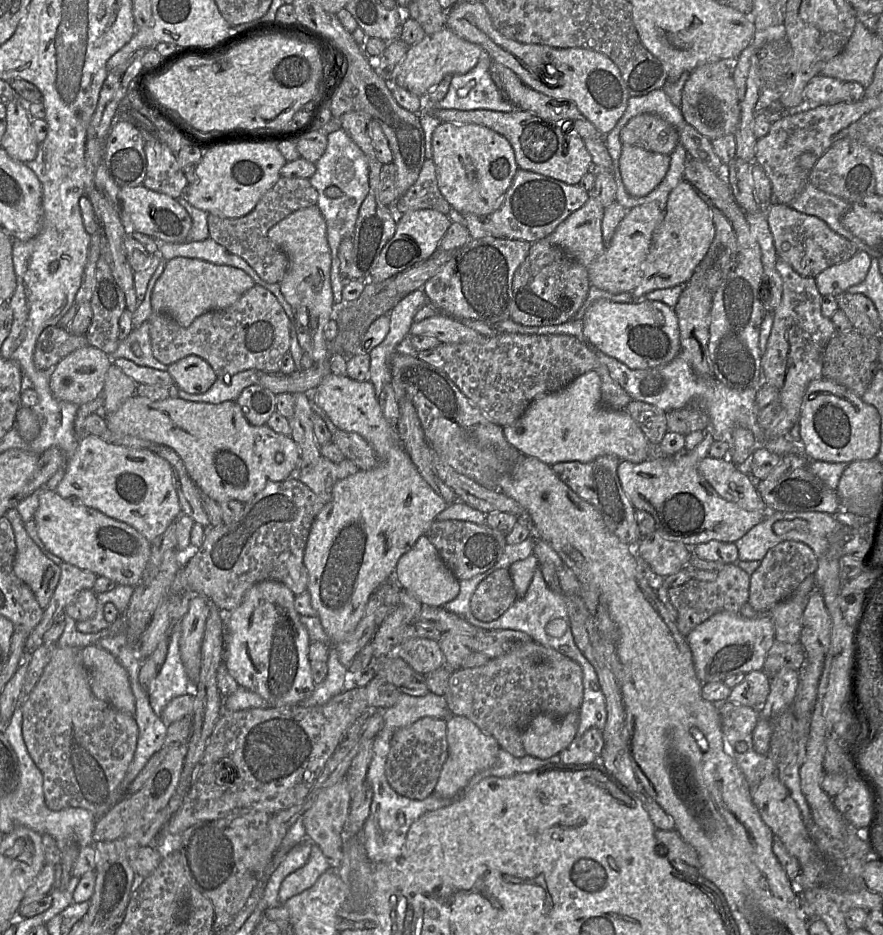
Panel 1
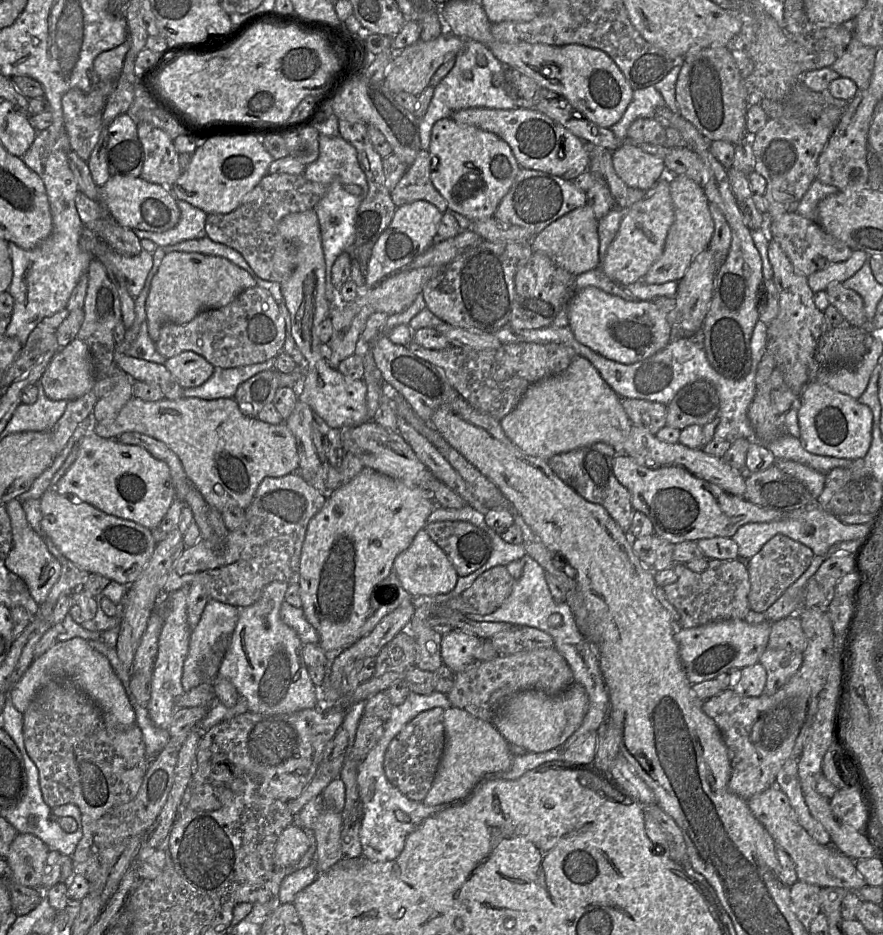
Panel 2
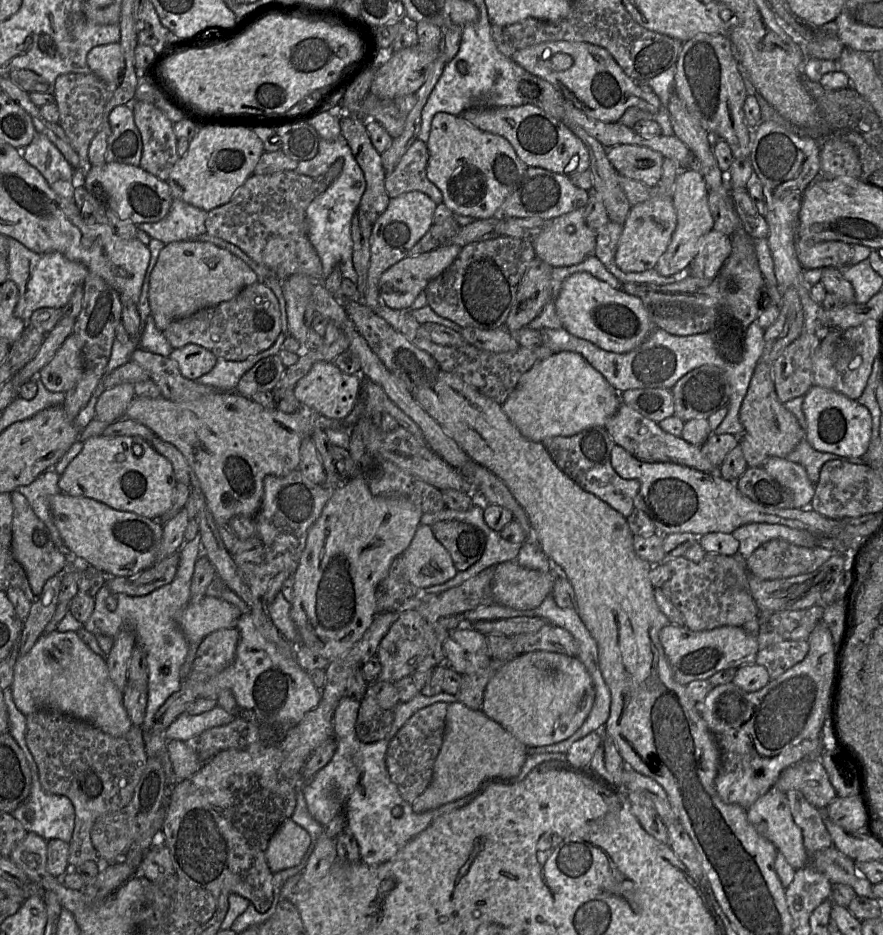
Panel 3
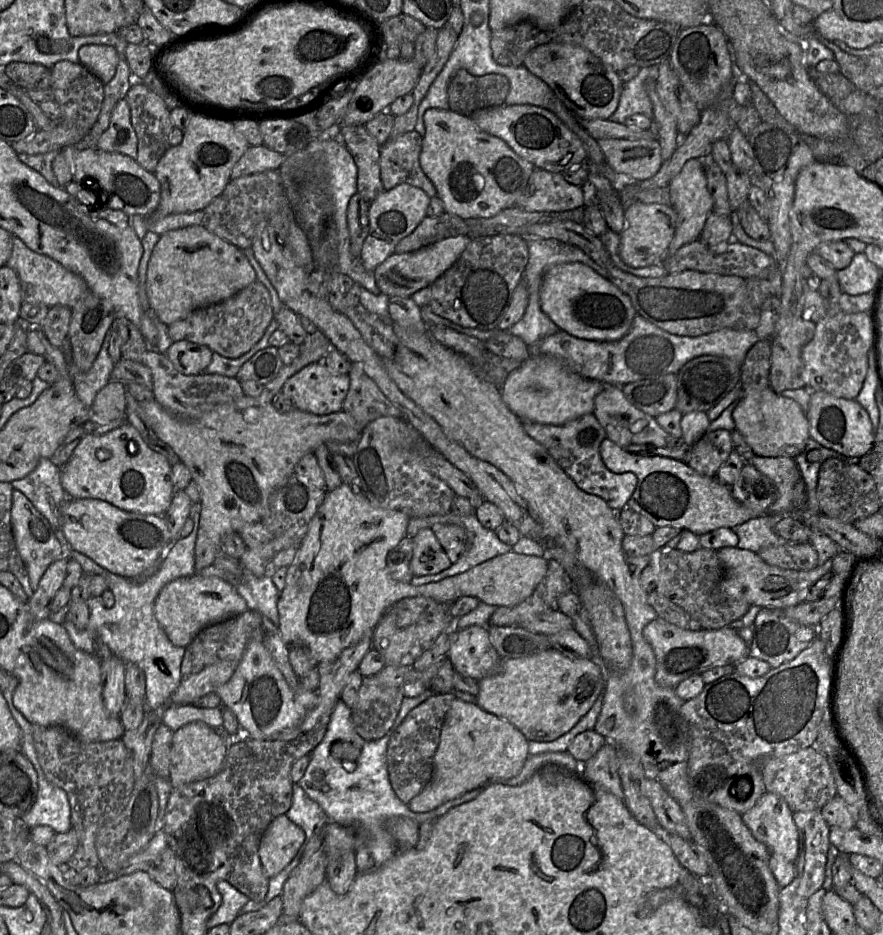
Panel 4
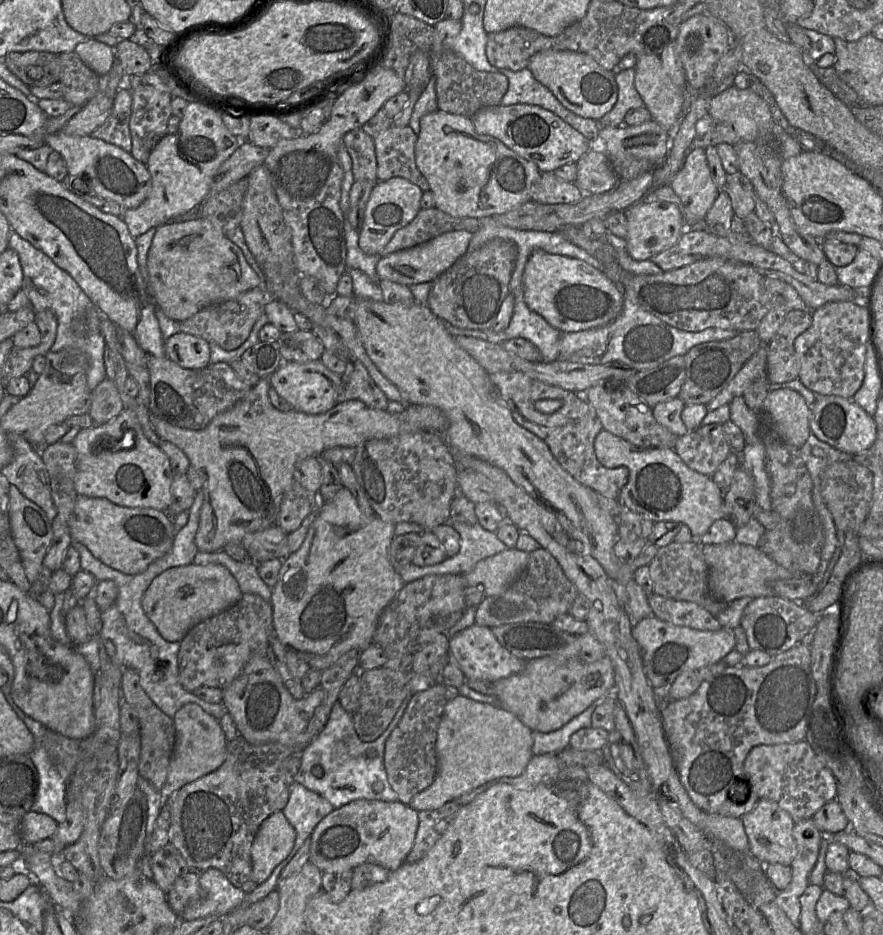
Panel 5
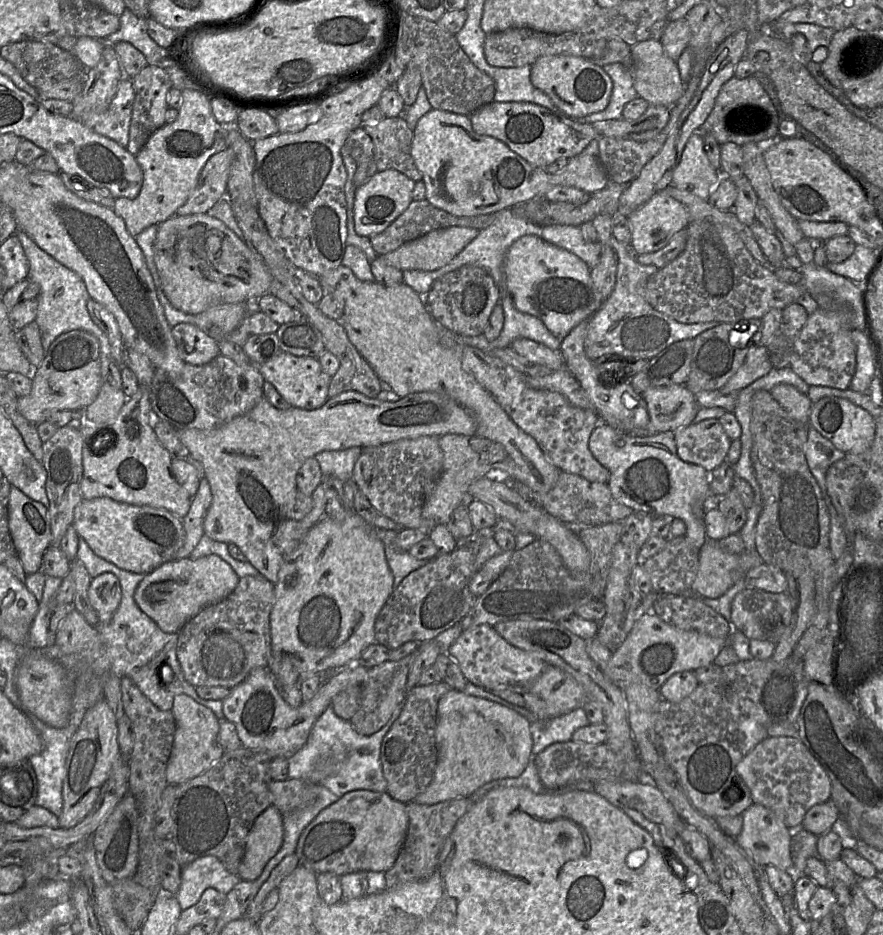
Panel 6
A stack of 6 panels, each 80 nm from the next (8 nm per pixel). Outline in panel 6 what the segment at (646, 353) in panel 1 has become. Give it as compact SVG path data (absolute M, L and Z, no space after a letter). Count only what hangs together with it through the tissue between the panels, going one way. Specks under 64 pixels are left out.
M525 235L507 250L504 262L505 282L513 304L520 312L539 318L547 329L562 340L580 322L590 318L602 305L602 296L590 276L591 268L575 254L535 235Z

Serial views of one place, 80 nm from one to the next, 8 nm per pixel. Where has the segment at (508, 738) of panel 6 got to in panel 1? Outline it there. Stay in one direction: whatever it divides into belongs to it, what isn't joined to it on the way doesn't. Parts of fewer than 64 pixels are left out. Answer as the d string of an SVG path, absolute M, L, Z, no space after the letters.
M450 715L446 720L448 757L441 769L434 794L445 799L456 798L465 790L470 780L479 772L494 766L498 760L500 745L464 716Z

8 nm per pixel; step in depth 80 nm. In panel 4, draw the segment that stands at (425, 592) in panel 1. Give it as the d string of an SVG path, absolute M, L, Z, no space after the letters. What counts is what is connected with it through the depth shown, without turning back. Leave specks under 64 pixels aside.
M431 528L421 529L412 541L410 570L413 576L438 574L452 565Z

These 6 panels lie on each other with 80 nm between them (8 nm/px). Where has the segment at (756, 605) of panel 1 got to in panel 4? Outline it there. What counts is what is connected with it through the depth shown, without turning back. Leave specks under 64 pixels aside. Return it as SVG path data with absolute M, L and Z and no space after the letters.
M786 543L757 553L767 564L785 570L808 571L818 567L818 553L810 543Z

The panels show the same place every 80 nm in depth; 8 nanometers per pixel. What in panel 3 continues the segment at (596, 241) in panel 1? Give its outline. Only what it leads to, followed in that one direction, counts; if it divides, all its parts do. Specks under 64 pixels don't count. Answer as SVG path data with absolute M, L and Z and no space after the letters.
M577 209L547 222L544 230L533 241L536 257L551 267L569 267L594 255L597 232L585 221L584 209Z

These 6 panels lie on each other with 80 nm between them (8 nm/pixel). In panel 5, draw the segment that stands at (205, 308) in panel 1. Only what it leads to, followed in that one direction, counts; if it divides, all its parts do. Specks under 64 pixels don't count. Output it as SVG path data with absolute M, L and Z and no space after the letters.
M200 216L156 227L146 264L148 292L153 303L166 316L179 322L208 305L237 298L261 285L261 278L248 264L241 249Z

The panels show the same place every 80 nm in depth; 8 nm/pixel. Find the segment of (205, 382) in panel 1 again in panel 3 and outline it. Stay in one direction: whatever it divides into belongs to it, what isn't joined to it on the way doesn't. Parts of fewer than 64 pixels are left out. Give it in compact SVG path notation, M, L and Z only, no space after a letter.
M197 344L173 348L169 357L177 363L180 373L191 380L211 371L217 360L211 351Z

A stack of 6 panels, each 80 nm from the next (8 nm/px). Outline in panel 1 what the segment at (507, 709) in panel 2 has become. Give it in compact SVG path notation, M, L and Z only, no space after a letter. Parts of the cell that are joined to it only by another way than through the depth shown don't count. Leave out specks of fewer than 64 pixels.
M580 711L563 718L538 714L523 730L521 741L528 755L546 759L560 754L576 738L580 724Z

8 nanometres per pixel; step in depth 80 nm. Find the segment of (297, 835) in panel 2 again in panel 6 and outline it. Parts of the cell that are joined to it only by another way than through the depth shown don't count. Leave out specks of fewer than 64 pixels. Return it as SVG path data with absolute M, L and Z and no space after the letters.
M270 806L255 819L250 829L237 877L246 881L256 880L281 848L283 837L283 815L276 807Z

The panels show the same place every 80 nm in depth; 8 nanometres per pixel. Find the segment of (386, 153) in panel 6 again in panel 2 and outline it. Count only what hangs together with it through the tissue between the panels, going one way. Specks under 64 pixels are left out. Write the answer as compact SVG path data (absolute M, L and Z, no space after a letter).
M421 149L414 162L390 192L394 205L400 207L417 200L424 200L433 204L442 213L446 212L448 210L447 202L433 186L430 173L430 152Z

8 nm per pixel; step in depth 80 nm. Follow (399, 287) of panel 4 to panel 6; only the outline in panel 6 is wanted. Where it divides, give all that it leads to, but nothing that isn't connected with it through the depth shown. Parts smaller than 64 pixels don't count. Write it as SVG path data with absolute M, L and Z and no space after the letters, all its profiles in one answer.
M460 226L433 230L378 257L402 272L434 271L448 264L479 234L479 231Z

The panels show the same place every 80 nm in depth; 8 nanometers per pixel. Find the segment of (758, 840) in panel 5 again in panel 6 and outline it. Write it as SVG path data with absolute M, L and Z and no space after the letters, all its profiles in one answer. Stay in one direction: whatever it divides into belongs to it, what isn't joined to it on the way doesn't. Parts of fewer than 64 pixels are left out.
M753 803L741 814L743 826L741 833L735 837L737 843L744 848L762 867L772 865L783 871L791 871L791 834L790 828L769 808Z

